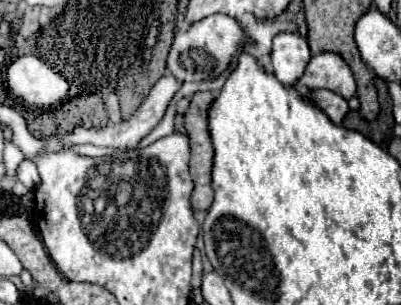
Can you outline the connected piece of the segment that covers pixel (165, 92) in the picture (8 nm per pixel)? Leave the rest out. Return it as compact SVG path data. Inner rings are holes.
M165 74L149 92L149 96L145 98L145 102L139 106L139 110L127 120L127 122L109 122L107 126L103 126L101 130L93 130L93 128L85 128L85 126L77 126L69 132L65 132L61 138L57 136L57 140L61 140L63 144L67 142L67 146L77 146L77 144L95 144L95 146L109 146L109 148L121 148L121 150L127 150L127 148L137 148L137 144L159 124L159 120L163 118L165 114L165 108L169 104L169 100L173 98L173 94L177 92L179 88L179 82L171 76L171 74Z

